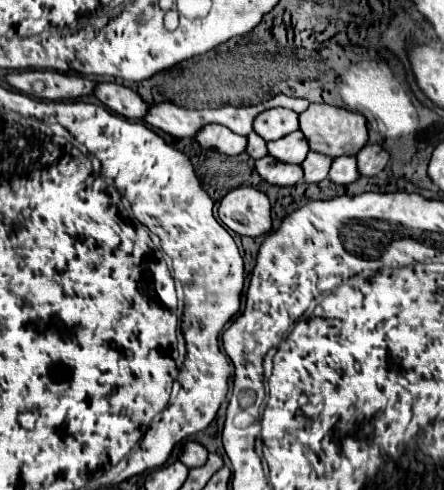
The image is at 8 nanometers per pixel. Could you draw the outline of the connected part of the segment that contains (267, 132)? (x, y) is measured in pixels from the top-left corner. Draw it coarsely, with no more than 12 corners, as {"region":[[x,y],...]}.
{"region":[[268,109],[254,119],[264,141],[280,139],[298,129],[290,109]]}

